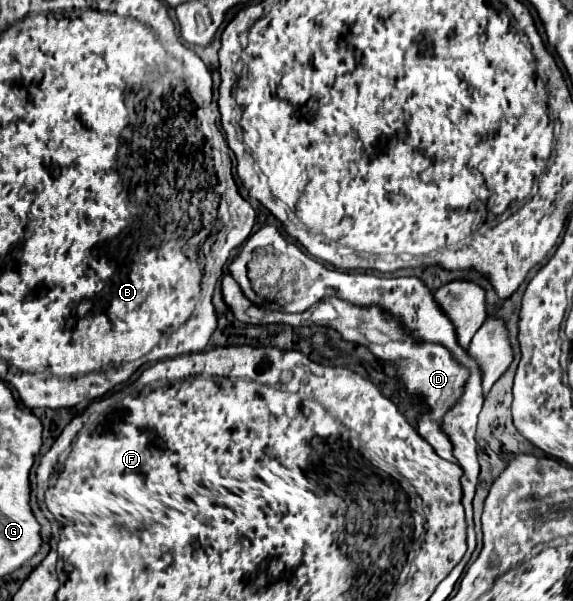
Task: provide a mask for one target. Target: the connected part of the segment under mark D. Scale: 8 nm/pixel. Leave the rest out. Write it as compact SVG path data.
M332 298L332 304L338 312L338 318L334 322L324 323L324 326L331 329L336 328L344 340L364 344L378 358L384 358L384 360L390 360L396 364L398 374L406 384L406 390L410 394L420 394L426 400L426 410L418 418L418 434L426 442L430 442L430 446L444 460L458 464L454 458L452 442L448 440L448 434L442 430L442 418L454 404L458 404L460 396L464 394L464 386L468 382L470 370L464 364L460 364L448 348L434 344L434 342L416 340L416 336L394 314L388 314L380 306L356 306L356 304L344 302L340 298Z

